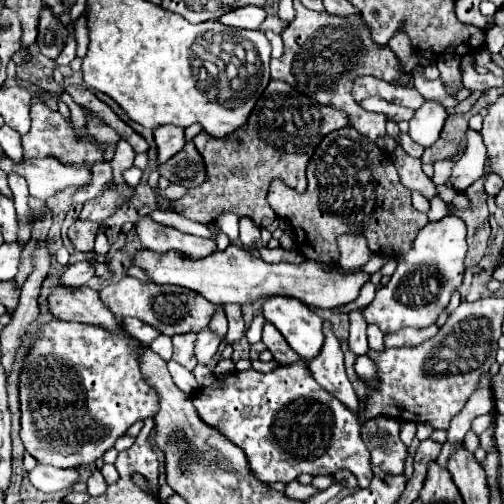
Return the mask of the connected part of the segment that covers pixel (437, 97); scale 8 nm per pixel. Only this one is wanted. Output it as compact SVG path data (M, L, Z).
M415 68L412 70L411 75L414 79L414 86L422 92L424 99L440 102L446 108L452 108L452 106L458 104L456 98L450 98L450 95L447 94L440 79L429 81L420 78L420 76L415 78Z

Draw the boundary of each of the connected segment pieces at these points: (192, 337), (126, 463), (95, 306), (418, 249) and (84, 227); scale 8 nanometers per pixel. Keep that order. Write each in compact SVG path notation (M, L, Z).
M192 332L172 336L172 344L174 344L172 360L182 364L186 370L192 370L198 364L196 358L194 358L194 342L196 342L196 334L192 334Z
M152 418L144 420L144 428L136 436L136 442L126 452L120 452L116 460L116 468L130 470L130 474L140 472L144 478L152 478L152 486L158 486L158 460L148 442L152 428L154 428L154 420Z
M58 286L50 296L50 310L60 320L102 324L102 328L112 328L112 332L122 332L114 314L100 302L98 292L92 288L68 290Z
M444 216L438 222L428 222L416 236L412 252L398 258L398 268L390 282L376 290L374 300L360 308L368 324L376 324L384 334L400 328L424 328L436 324L440 312L448 306L450 294L462 282L466 256L466 226L458 216Z
M80 218L68 230L68 238L74 242L74 248L80 252L94 248L96 234L98 234L98 224L92 224L90 220L80 220Z

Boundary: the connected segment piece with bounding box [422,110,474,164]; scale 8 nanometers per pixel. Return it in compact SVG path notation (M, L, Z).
M474 110L466 114L452 114L446 118L446 124L442 128L442 134L436 144L424 150L422 162L424 164L434 164L436 160L444 160L454 156L460 148L466 146L466 130L468 130L468 118L472 116Z

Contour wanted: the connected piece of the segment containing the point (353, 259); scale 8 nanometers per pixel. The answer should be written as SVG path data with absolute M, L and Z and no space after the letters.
M362 234L338 236L338 248L340 248L340 262L338 264L342 268L360 268L372 258L372 252L370 252L366 238Z

